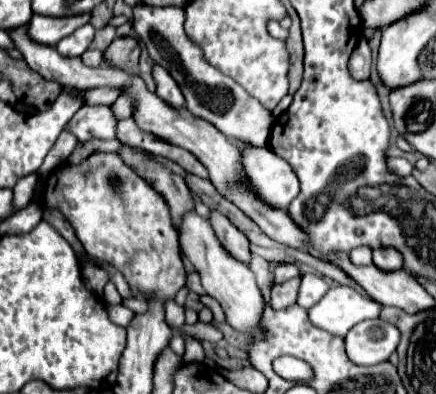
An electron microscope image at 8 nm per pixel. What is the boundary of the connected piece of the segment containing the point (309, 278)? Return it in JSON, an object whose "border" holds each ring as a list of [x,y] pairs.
{"border":[[[306,273],[302,275],[302,285],[300,285],[300,293],[298,293],[298,303],[304,309],[310,309],[316,301],[322,299],[322,295],[328,291],[330,287],[324,283],[322,277],[314,275],[314,273]]]}

